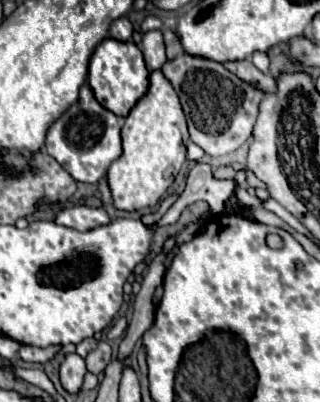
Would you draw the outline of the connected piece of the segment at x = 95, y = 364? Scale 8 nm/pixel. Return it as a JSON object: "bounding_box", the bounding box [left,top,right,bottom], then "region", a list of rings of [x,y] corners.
{"bounding_box":[86,342,110,374],"region":[[[100,342],[98,344],[98,348],[96,350],[92,350],[88,356],[86,356],[86,368],[88,368],[88,372],[92,372],[92,374],[102,374],[104,372],[104,368],[108,366],[108,362],[110,362],[110,346],[108,346],[108,342]]]}

